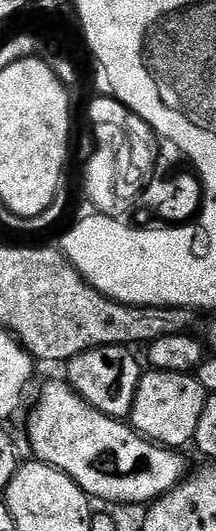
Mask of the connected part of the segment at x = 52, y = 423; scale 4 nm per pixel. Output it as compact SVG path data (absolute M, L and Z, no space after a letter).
M68 382L49 383L41 391L37 404L28 412L29 443L40 462L51 465L63 473L67 473L90 500L102 499L105 503L142 503L148 505L160 499L172 487L177 486L187 474L185 459L180 450L162 447L134 431L128 422L112 419L95 409L79 393L69 386Z

